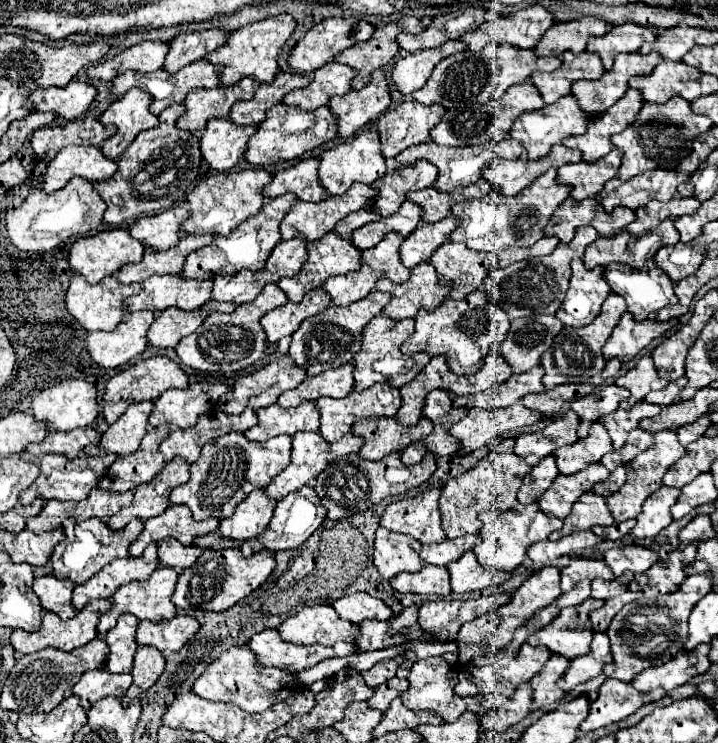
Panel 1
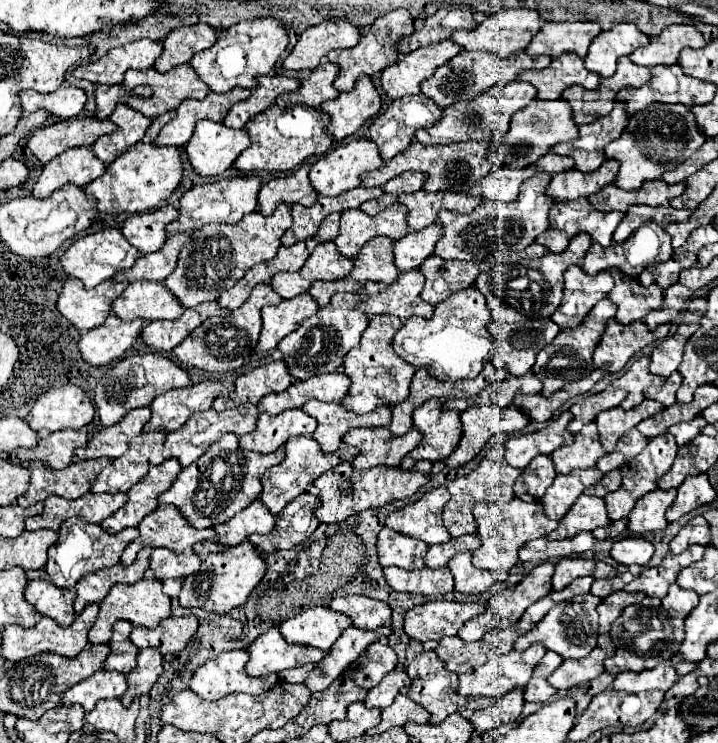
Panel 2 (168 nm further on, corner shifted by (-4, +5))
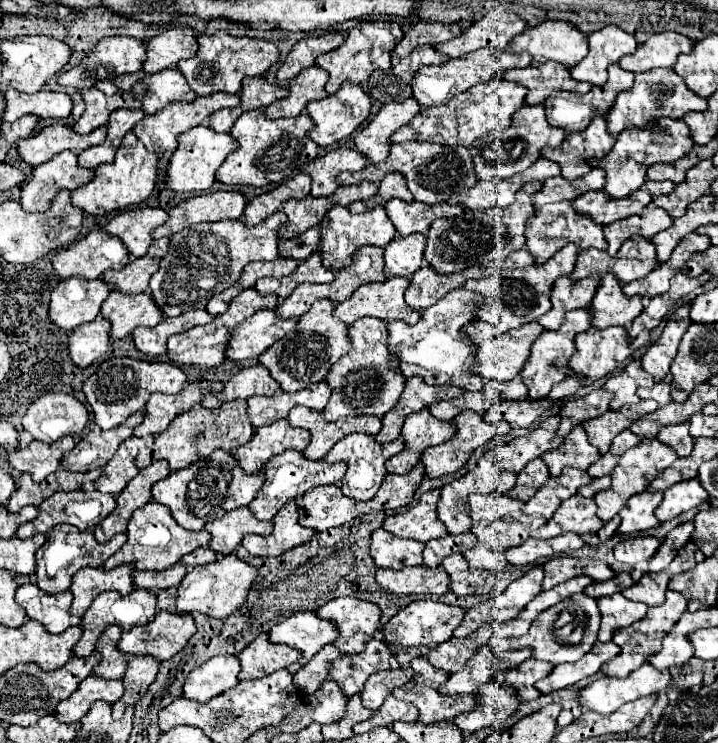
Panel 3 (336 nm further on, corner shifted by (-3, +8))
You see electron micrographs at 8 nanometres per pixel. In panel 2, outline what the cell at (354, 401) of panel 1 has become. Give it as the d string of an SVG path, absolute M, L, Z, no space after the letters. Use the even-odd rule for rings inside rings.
M311 398L303 406L303 410L319 422L317 430L313 432L313 438L321 444L325 452L335 452L341 446L343 436L351 428L389 426L391 422L391 406L387 402L383 402L369 414L353 414L347 412L347 408L341 406L341 402L321 402Z

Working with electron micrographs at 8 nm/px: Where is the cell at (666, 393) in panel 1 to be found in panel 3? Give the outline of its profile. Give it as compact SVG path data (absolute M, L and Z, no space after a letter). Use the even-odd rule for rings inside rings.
M664 381L656 383L652 389L640 389L638 397L640 399L654 399L660 405L668 405L672 401L672 397L670 397L670 385L664 383Z

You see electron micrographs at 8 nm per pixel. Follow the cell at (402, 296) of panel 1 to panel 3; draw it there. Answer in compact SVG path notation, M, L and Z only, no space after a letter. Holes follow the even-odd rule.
M388 277L384 283L366 283L354 291L354 295L336 305L334 317L342 319L346 325L354 323L360 317L378 317L382 321L404 321L414 325L420 319L420 313L406 305L404 291L408 279Z

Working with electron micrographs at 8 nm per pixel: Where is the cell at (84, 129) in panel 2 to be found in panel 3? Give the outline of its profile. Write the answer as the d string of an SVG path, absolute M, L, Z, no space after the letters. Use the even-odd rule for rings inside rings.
M50 125L44 127L40 133L36 133L34 137L28 137L24 141L18 141L18 155L32 167L52 159L56 153L60 151L84 151L88 147L100 145L106 139L106 127L94 129L88 135L78 135L72 131L72 127L64 127L64 125Z

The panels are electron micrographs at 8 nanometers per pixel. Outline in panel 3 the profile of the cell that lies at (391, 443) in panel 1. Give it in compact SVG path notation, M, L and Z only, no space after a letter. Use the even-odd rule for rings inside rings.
M352 433L352 435L346 435L344 439L340 439L340 441L332 447L332 451L322 457L322 461L328 461L328 463L338 463L338 461L342 461L342 463L346 463L348 471L346 471L344 479L340 481L340 491L342 491L346 497L350 497L350 499L370 501L370 499L376 495L376 491L378 491L378 487L382 485L382 481L384 481L384 475L386 475L384 463L386 463L390 457L398 455L402 449L404 449L404 443L402 443L400 439L394 441L394 443L380 445L372 435Z

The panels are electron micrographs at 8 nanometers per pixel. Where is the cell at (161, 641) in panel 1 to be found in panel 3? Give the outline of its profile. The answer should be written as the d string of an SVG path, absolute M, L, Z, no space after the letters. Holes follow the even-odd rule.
M158 611L148 625L136 625L130 631L124 631L118 641L118 651L168 661L186 647L194 633L196 625L192 615Z

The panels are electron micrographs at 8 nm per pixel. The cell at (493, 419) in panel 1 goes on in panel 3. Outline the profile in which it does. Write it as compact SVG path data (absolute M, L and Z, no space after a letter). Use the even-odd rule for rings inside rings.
M462 411L456 419L454 419L454 425L456 425L456 433L452 439L436 445L436 447L430 447L426 449L422 455L420 455L420 463L424 465L426 469L426 477L430 479L438 479L438 477L444 477L444 475L452 475L456 473L466 461L468 457L472 455L472 451L480 445L484 445L486 441L490 441L494 435L498 433L508 433L510 431L510 425L508 423L500 423L500 425L490 425L482 419L482 415L474 413L474 411Z

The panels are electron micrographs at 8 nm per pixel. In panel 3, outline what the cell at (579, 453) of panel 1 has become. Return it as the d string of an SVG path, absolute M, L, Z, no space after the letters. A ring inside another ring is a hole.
M582 425L574 427L560 447L554 447L546 455L542 455L542 461L548 465L548 471L552 477L560 475L564 467L576 467L586 471L598 459L600 459L600 453L594 445L588 443Z

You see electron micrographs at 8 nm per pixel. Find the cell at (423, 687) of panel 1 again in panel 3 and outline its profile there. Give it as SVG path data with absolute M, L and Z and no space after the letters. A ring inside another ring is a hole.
M418 657L412 661L412 669L414 669L414 677L402 685L400 689L396 689L392 695L406 701L406 703L412 703L416 709L418 709L418 721L420 723L438 723L438 721L452 721L454 715L458 713L466 713L466 711L472 711L474 703L476 703L476 697L474 695L440 695L438 693L438 685L442 685L446 679L448 679L448 673L444 671L438 671L436 667L432 667L424 657Z

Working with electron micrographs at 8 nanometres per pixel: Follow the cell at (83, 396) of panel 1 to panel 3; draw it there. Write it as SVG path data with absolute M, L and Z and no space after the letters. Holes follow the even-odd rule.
M48 393L34 401L22 417L22 427L34 439L54 443L64 435L80 433L88 423L88 409L74 395Z

